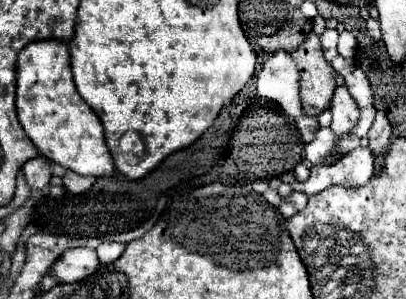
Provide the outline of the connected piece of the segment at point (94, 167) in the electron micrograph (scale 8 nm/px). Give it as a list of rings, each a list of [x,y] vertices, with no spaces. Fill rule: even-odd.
[[[33,41],[19,53],[17,117],[41,157],[77,175],[115,175],[115,163],[103,137],[103,125],[75,89],[65,41]]]

